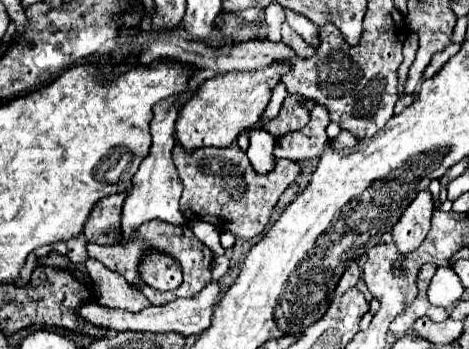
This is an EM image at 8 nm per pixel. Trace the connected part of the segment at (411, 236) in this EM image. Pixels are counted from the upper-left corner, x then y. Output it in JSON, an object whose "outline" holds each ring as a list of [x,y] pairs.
{"outline":[[[420,191],[418,197],[402,213],[396,227],[392,229],[400,253],[410,253],[422,243],[422,239],[430,231],[432,211],[434,205],[432,205],[430,191]]]}

